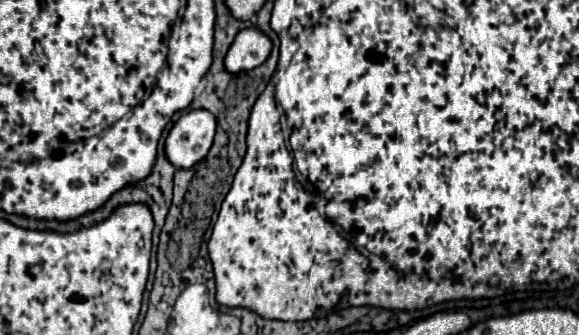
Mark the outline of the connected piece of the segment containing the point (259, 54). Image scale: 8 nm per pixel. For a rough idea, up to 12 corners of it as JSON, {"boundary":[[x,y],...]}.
{"boundary":[[258,28],[240,30],[224,58],[230,74],[260,66],[272,42]]}

